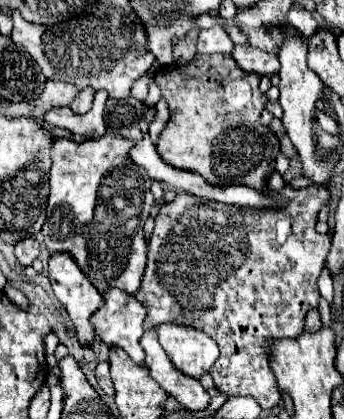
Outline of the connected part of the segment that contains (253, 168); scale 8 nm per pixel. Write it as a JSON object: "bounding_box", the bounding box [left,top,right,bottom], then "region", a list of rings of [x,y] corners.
{"bounding_box":[155,54,279,188],"region":[[[195,54],[195,58],[183,66],[167,66],[157,70],[155,80],[161,86],[161,94],[169,104],[171,118],[165,124],[163,132],[159,134],[157,152],[161,154],[167,164],[183,170],[195,170],[209,184],[217,186],[229,186],[229,184],[245,184],[251,188],[265,188],[269,174],[275,168],[275,162],[269,162],[269,158],[275,158],[279,154],[279,140],[277,136],[261,124],[261,112],[267,104],[267,96],[259,90],[259,74],[245,72],[237,66],[233,56],[201,56]]]}

